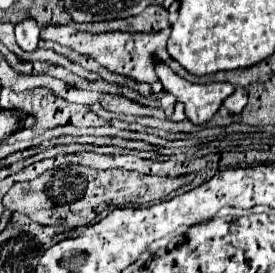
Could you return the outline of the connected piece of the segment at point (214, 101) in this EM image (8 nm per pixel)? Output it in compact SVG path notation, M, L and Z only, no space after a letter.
M158 63L156 75L164 87L164 91L172 93L176 101L184 103L186 117L194 125L208 123L226 97L234 93L234 85L230 83L210 83L210 85L194 85L176 75L168 65Z

